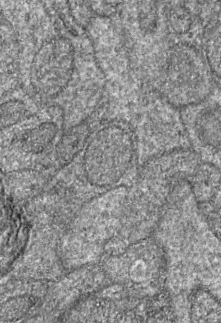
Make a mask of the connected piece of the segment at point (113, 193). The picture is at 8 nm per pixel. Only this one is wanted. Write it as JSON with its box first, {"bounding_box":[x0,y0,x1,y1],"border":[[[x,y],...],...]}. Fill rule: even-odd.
{"bounding_box":[59,186,127,272],"border":[[[118,186],[91,199],[81,207],[59,245],[59,257],[67,272],[84,266],[100,266],[105,257],[105,243],[118,235],[121,229],[127,193],[126,186]]]}

